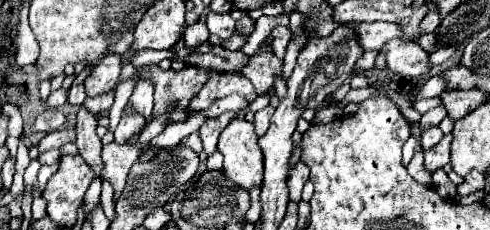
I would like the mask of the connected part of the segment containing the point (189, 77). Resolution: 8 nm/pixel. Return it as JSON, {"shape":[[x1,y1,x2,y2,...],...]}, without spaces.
{"shape":[[122,65,122,71,120,71,120,81,126,81,130,77,136,77,136,83,140,81,152,81,154,83,154,111,152,115,158,117,158,115,164,115,168,111,170,105,174,105,174,109,170,111,170,119,168,123,180,123,180,121,186,121,188,117,196,115,198,111,190,111,190,99,204,87,206,79,210,75,210,69,200,69,200,67,192,67,192,65,186,65,182,71,174,71,174,69,160,69,158,65,148,65,148,67,142,67,142,69,136,69,134,65]]}

